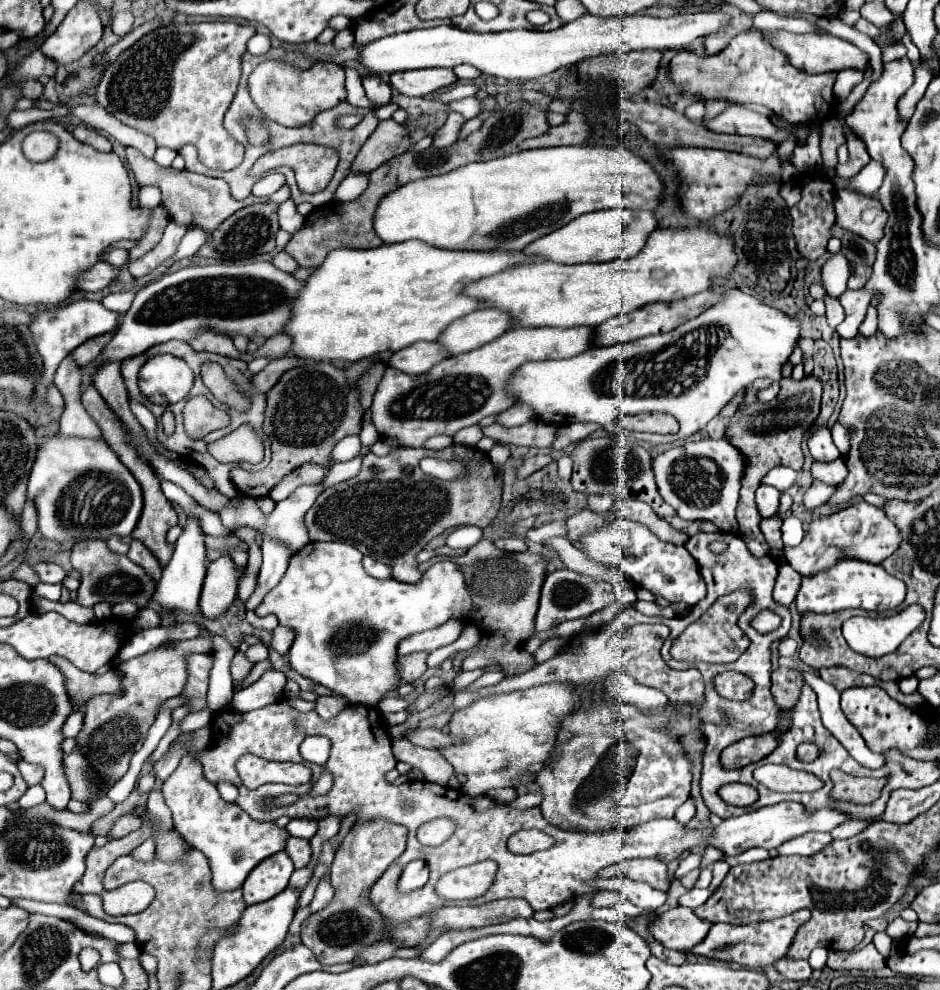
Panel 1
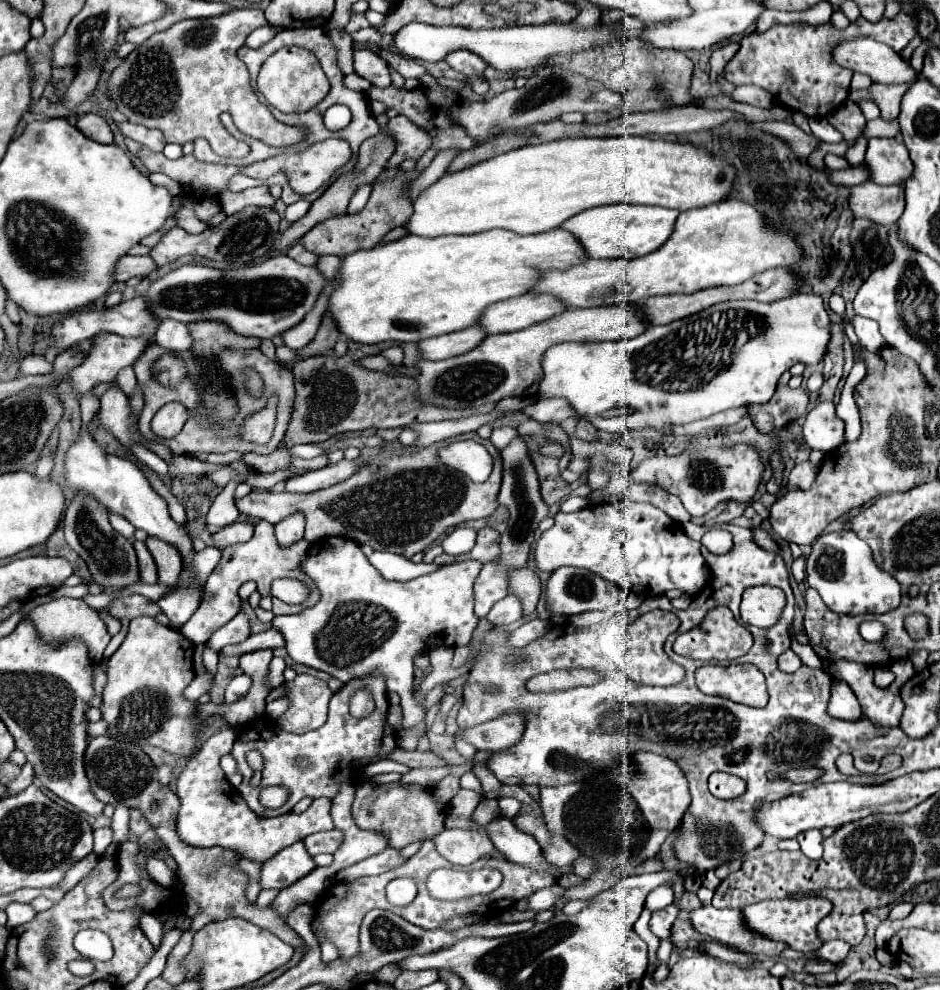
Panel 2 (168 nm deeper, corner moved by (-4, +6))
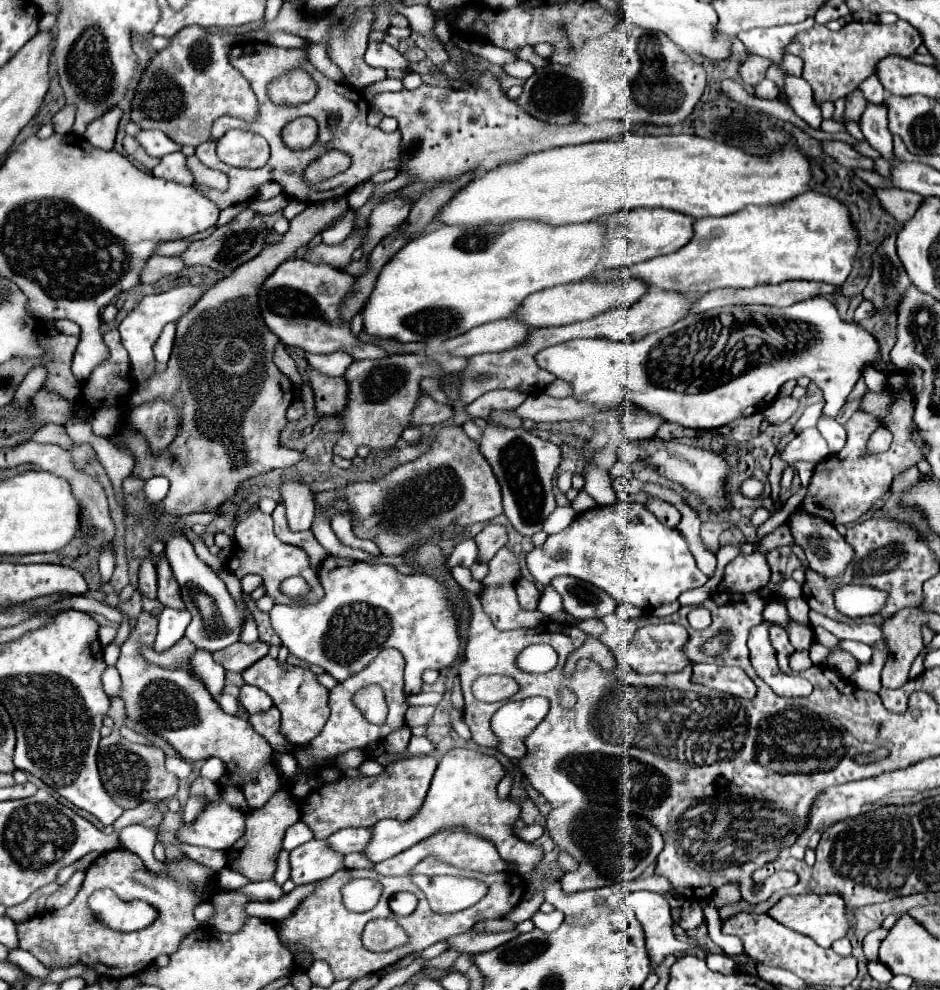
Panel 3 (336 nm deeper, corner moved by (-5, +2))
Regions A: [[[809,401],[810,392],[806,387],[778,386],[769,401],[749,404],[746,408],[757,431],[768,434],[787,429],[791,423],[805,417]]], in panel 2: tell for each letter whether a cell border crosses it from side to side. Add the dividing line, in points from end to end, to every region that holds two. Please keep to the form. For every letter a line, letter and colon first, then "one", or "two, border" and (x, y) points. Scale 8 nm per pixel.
A: one

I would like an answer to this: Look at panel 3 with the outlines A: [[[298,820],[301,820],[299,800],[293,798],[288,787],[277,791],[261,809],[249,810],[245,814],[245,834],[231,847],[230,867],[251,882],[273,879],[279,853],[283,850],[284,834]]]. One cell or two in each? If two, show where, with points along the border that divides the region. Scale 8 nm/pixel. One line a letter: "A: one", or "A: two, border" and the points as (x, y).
A: one

